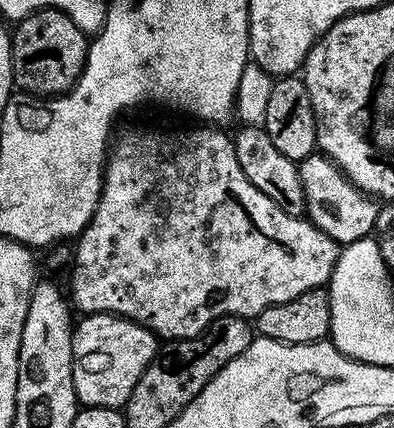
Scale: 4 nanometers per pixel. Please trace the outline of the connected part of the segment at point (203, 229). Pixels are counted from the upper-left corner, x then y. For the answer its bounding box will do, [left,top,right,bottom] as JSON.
[70,126,340,341]

